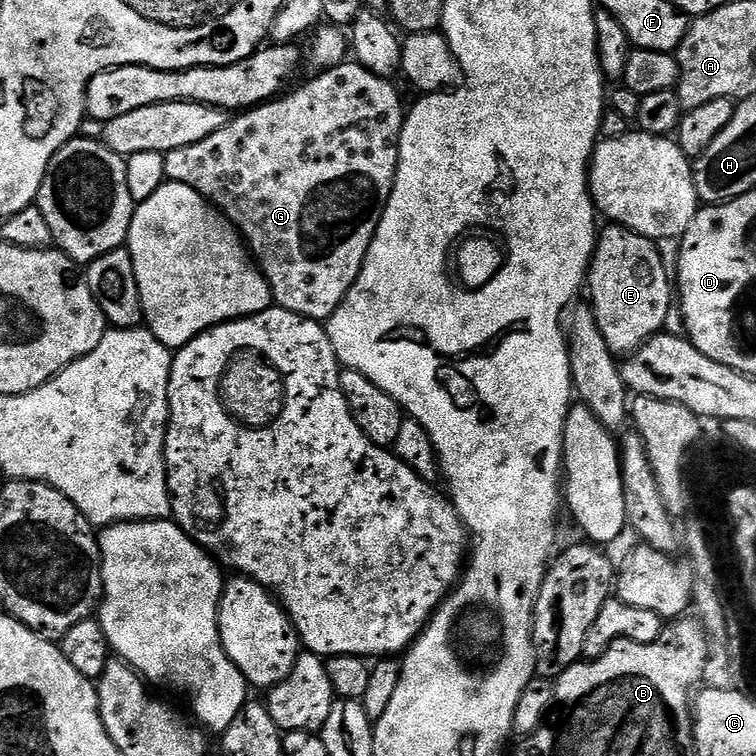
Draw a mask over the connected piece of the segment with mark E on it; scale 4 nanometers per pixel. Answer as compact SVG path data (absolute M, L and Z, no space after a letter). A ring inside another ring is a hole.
M604 227L599 229L596 238L596 249L592 255L592 267L588 269L586 288L587 291L592 291L590 307L596 315L598 330L602 330L602 338L606 338L606 346L617 357L624 358L637 352L652 336L665 331L664 323L667 322L668 315L674 312L674 284L673 281L672 284L668 281L669 269L662 266L662 258L653 241L634 234L629 228Z

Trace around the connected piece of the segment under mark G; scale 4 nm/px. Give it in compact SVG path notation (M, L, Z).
M355 62L338 64L335 68L316 74L313 80L306 81L292 93L289 91L279 98L269 100L267 104L233 115L228 124L222 126L222 130L210 134L210 138L202 138L202 142L194 142L194 146L178 146L178 150L163 153L167 179L173 184L190 186L227 216L228 221L240 233L260 271L268 279L273 301L281 308L305 316L307 320L327 322L334 310L338 310L362 270L364 259L370 250L370 242L378 230L384 207L392 193L396 181L396 167L400 161L400 135L406 115L406 104L400 101L400 92L392 83L391 79L374 74Z

